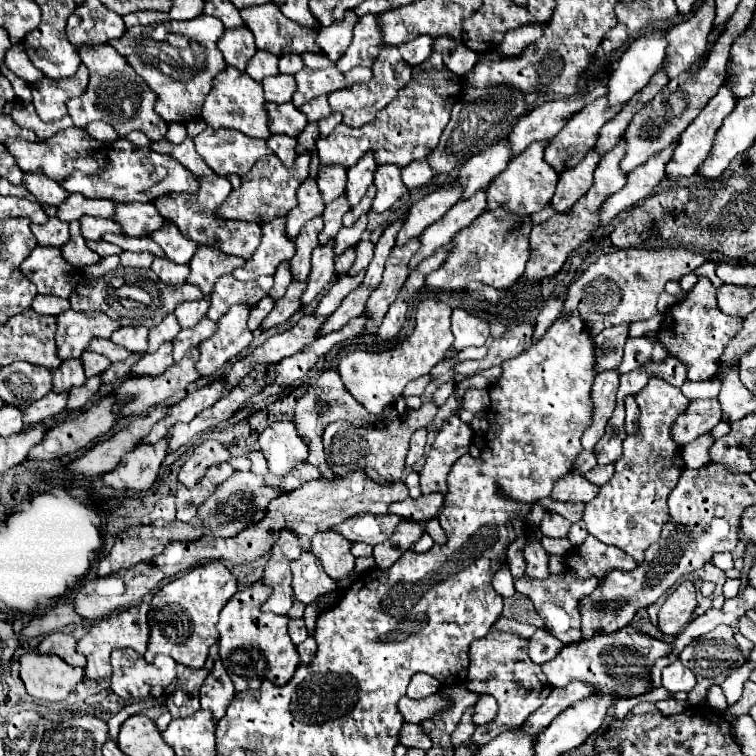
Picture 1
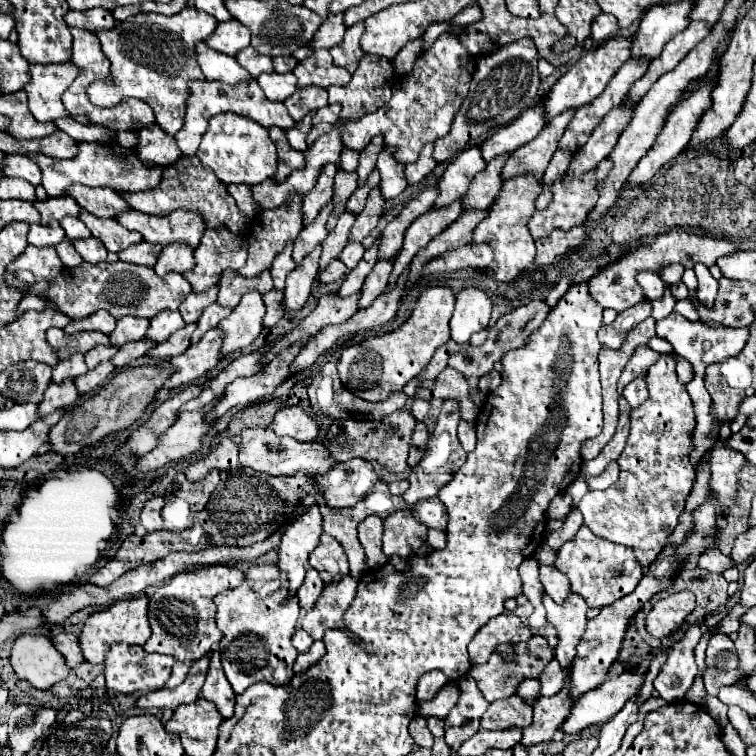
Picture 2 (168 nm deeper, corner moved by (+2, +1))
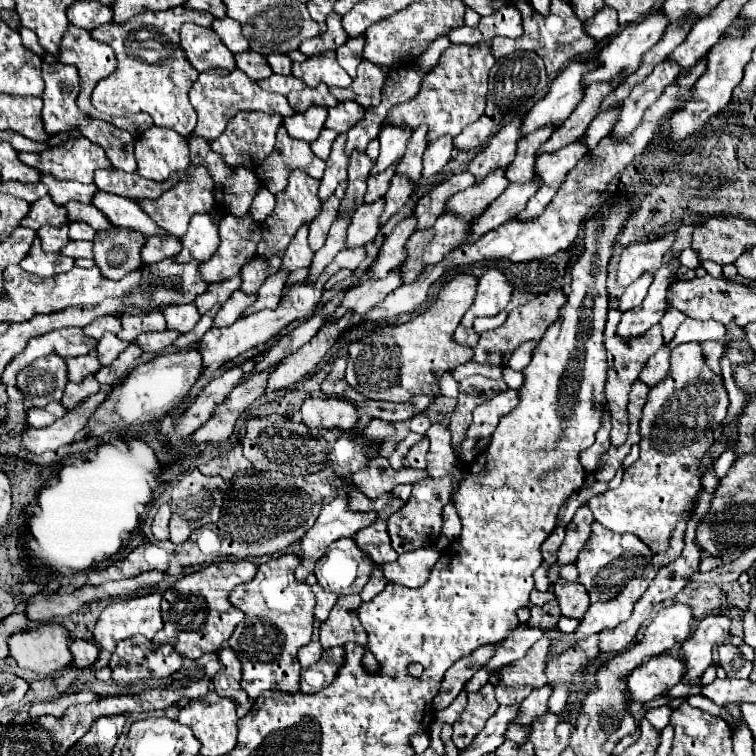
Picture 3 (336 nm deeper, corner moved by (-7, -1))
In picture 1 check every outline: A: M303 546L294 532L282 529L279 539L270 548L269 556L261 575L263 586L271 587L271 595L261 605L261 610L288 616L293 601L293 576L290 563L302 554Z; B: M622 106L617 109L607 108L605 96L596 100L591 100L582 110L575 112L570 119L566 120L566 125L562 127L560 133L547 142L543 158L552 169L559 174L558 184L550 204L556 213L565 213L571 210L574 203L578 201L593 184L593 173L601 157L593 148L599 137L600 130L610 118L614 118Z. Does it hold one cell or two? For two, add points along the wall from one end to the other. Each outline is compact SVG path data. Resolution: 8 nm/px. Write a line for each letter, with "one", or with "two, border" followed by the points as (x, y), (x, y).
A: one
B: two, border (592, 148), (576, 166), (559, 174)

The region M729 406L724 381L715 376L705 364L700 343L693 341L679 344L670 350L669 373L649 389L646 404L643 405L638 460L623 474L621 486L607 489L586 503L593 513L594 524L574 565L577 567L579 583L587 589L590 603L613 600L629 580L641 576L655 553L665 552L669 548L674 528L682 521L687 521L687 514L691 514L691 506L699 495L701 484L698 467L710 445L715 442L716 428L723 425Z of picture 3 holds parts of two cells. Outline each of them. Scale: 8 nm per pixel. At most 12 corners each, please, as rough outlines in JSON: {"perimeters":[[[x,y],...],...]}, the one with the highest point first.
{"perimeters":[[[700,343],[670,350],[639,458],[594,522],[665,552],[729,406]],[[592,524],[574,565],[590,603],[611,601],[653,555]]]}

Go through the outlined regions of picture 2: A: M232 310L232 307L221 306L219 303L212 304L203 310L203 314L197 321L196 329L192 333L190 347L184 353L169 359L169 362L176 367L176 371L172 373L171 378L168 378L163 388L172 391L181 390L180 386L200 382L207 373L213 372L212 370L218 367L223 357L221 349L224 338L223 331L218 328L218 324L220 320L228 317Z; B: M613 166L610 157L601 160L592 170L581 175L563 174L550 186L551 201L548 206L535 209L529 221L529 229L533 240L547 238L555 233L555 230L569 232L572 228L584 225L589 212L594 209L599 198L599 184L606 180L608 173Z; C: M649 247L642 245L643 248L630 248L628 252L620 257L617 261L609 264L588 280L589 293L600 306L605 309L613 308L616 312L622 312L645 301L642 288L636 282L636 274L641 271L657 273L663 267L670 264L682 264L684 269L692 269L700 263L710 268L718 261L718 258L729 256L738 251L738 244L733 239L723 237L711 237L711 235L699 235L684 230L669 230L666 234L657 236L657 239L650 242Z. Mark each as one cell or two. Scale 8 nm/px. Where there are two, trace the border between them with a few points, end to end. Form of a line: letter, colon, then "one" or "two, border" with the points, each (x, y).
A: two, border (217, 327), (212, 327), (196, 342), (191, 343)
B: one
C: one

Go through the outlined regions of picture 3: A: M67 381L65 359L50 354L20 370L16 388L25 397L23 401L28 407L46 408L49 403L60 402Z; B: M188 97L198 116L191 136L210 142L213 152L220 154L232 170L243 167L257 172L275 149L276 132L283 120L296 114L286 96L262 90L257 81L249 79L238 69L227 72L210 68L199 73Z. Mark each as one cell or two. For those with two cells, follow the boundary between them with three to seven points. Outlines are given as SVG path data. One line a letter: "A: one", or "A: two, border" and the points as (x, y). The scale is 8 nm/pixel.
A: one
B: two, border (283, 119), (276, 113), (241, 110), (226, 123), (224, 130), (219, 135), (209, 141)

